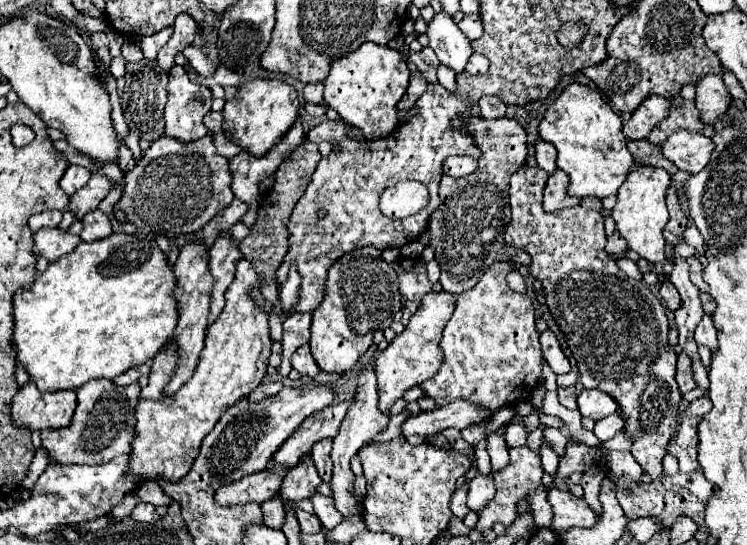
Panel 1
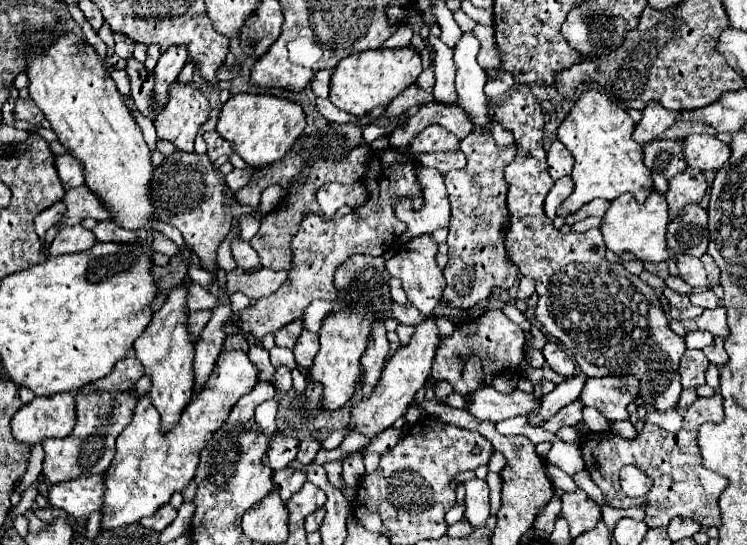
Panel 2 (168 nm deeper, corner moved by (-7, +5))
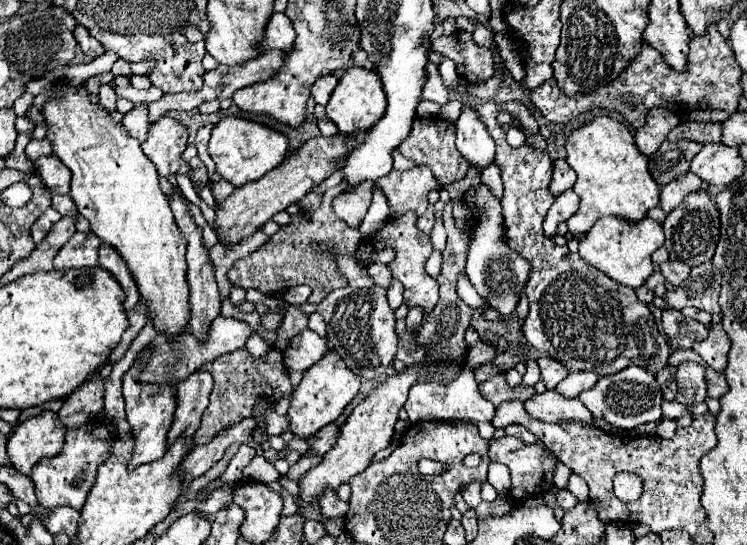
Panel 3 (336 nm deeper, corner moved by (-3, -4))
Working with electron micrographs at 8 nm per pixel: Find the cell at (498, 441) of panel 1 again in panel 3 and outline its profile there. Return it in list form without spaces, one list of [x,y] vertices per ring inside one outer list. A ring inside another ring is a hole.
[[[491,462],[489,464],[489,482],[501,492],[510,492],[511,489],[511,477],[508,468],[505,468],[504,464],[499,462]]]

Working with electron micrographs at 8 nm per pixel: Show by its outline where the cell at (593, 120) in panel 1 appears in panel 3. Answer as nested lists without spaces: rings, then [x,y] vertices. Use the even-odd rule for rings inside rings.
[[[595,116],[591,122],[571,132],[567,140],[567,162],[577,172],[573,192],[581,198],[581,208],[567,220],[573,236],[585,234],[601,216],[621,216],[629,222],[639,222],[647,210],[659,206],[659,186],[647,170],[647,156],[637,152],[635,140],[625,124]]]

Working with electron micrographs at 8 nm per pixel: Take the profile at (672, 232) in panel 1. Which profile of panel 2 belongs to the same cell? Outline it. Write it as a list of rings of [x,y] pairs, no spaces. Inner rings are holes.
[[[689,167],[687,171],[673,177],[669,181],[669,191],[665,195],[669,205],[669,217],[675,219],[687,203],[699,203],[705,191],[707,191],[705,175],[697,169]]]

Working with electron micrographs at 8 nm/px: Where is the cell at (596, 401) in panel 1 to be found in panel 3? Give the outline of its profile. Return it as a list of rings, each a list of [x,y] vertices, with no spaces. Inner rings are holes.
[[[629,366],[613,376],[599,378],[591,390],[579,394],[579,400],[587,406],[587,410],[595,418],[603,418],[605,422],[609,422],[611,426],[617,426],[621,430],[631,430],[639,424],[655,422],[661,418],[663,392],[653,374],[645,372],[639,366]]]

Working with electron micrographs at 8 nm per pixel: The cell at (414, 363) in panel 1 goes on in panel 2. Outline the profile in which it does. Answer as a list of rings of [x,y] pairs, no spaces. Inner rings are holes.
[[[427,319],[427,321],[419,323],[417,331],[413,333],[413,337],[409,341],[409,345],[397,349],[395,355],[383,367],[381,379],[375,385],[371,397],[363,397],[355,405],[351,405],[349,427],[353,431],[363,433],[367,439],[375,439],[381,431],[389,429],[399,417],[403,417],[405,411],[409,409],[415,393],[425,385],[425,381],[431,373],[431,365],[433,365],[437,345],[439,345],[439,327],[437,327],[437,323],[433,319]]]

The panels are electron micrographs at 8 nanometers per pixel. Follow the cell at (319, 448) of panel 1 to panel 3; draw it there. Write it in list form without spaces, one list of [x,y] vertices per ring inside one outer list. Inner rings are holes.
[[[327,488],[323,494],[321,494],[321,512],[331,518],[343,518],[345,512],[347,512],[347,502],[343,502],[337,492],[333,488]]]

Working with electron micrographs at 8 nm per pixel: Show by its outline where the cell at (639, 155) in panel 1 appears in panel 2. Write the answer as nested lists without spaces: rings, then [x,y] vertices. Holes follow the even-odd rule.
[[[655,139],[645,145],[645,165],[653,173],[661,173],[665,179],[673,179],[675,175],[687,169],[683,155],[683,141],[679,139]]]

